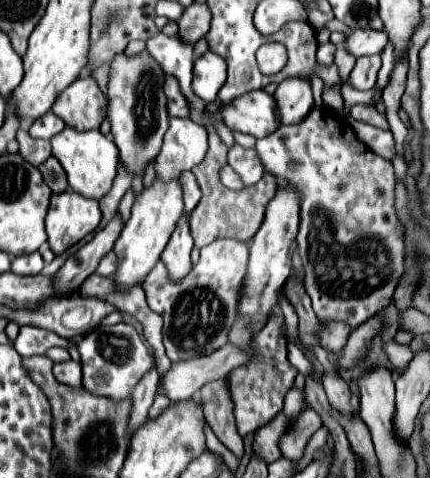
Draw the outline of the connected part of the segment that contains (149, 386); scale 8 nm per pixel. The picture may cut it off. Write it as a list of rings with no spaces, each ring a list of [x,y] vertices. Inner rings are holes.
[[[152,369],[132,391],[132,415],[130,415],[128,435],[132,435],[148,419],[148,409],[154,403],[156,389],[158,389],[158,373],[156,369]]]

